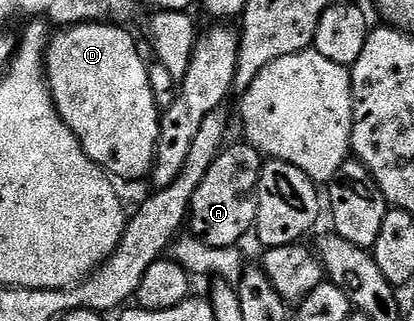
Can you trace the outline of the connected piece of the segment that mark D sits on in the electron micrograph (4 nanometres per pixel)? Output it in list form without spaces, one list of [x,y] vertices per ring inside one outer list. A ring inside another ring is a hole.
[[[85,22],[60,29],[59,35],[50,39],[45,69],[55,107],[65,124],[77,136],[85,153],[116,179],[146,179],[155,164],[161,107],[155,101],[148,63],[143,63],[134,36],[123,29],[127,28],[101,22]]]

